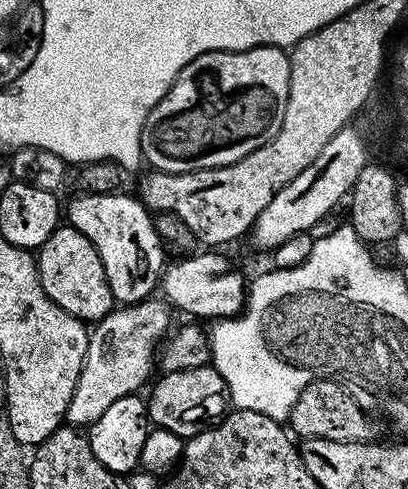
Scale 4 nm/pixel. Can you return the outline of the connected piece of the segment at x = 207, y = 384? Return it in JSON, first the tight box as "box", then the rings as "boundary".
{"box":[147,365,231,437],"boundary":[[[212,365],[183,369],[179,372],[167,372],[162,374],[159,379],[161,380],[157,384],[155,384],[156,382],[152,384],[152,387],[154,386],[153,392],[147,395],[147,414],[150,424],[154,428],[169,430],[171,434],[180,437],[198,435],[199,432],[207,430],[208,427],[216,427],[230,410],[231,402],[225,378]]]}

